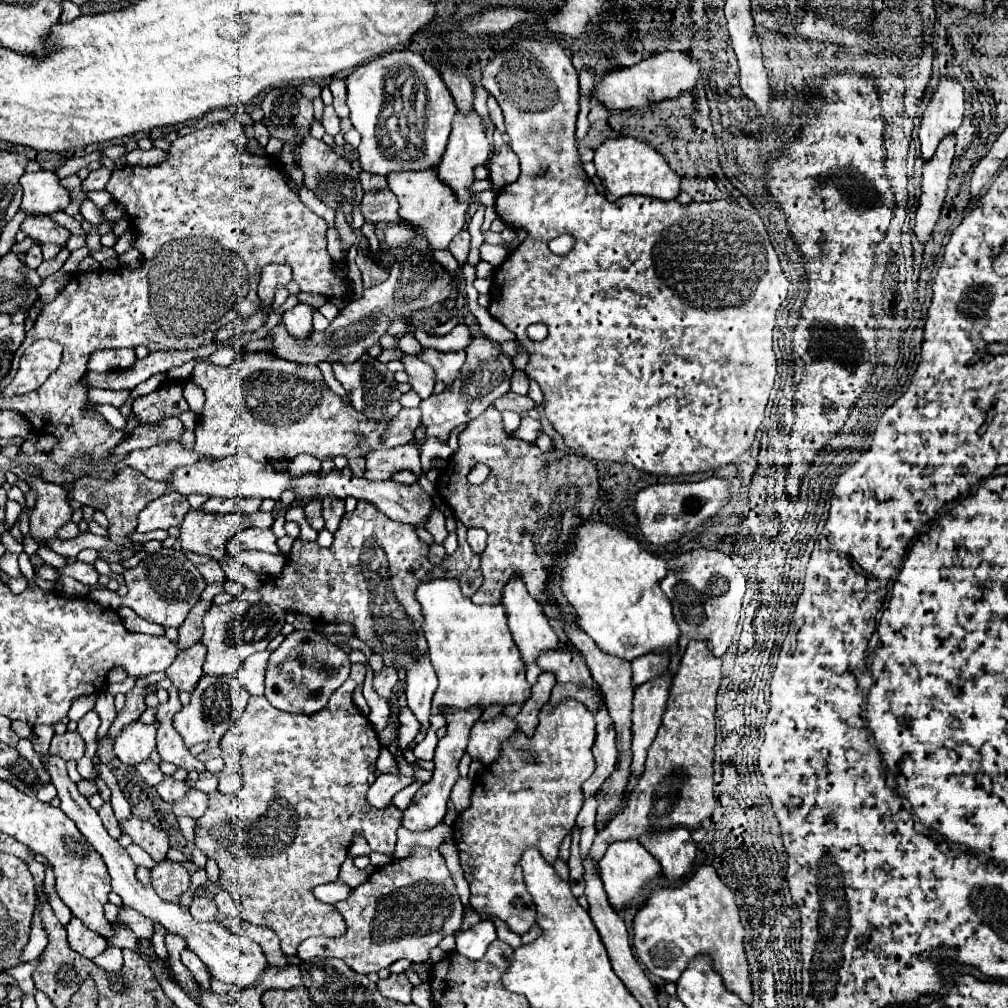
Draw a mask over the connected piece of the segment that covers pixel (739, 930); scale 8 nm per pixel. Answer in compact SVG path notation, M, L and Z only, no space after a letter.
M699 864L691 876L679 884L677 888L657 888L651 892L651 896L645 900L645 904L637 910L633 920L633 944L635 950L645 964L645 968L665 980L675 982L679 974L685 970L687 962L695 954L709 954L713 958L715 970L721 974L727 990L735 992L745 1004L753 1002L751 996L751 976L749 966L743 950L743 924L739 920L739 908L735 902L735 894L721 882L719 874L709 864Z

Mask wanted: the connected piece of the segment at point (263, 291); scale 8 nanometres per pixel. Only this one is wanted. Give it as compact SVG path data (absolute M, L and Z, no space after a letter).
M269 264L261 270L259 282L259 298L269 306L273 302L273 294L279 286L287 286L291 280L291 268L287 264Z

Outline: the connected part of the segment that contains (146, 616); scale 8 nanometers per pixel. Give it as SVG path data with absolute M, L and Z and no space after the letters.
M163 548L147 556L135 568L125 570L123 578L129 592L121 598L121 606L131 608L143 620L161 624L163 628L179 628L207 586L195 564L191 564L183 552L173 548Z

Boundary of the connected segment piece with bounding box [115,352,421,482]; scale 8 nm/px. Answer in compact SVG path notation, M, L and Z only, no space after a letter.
M249 352L239 356L231 366L213 366L199 362L195 364L193 376L191 376L203 390L205 390L205 404L203 412L199 416L199 426L195 430L195 444L193 448L185 448L181 442L161 442L157 446L145 448L145 450L133 450L129 452L121 462L115 464L115 472L121 472L125 466L131 466L145 474L149 480L169 480L173 470L179 466L193 464L197 460L203 460L207 456L213 458L225 458L231 454L247 454L253 460L259 462L271 462L271 460L293 460L297 454L307 452L313 454L319 460L335 458L337 454L343 454L349 460L349 468L355 476L363 476L365 472L365 458L359 450L359 438L367 436L367 440L375 442L371 444L371 450L387 448L387 440L391 440L391 446L407 444L413 440L413 432L421 422L421 410L419 408L403 408L399 416L387 420L387 424L371 422L367 414L361 414L353 408L351 402L345 402L337 394L331 392L331 388L325 384L323 374L317 366L303 366L297 362L283 362L281 358L275 358L267 352Z

